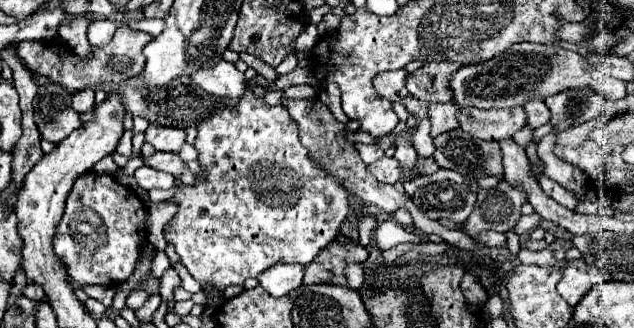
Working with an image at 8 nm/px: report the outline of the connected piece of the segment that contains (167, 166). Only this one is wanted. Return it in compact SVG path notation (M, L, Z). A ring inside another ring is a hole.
M155 152L153 156L149 158L143 158L143 162L149 166L149 168L155 168L155 170L161 170L161 172L169 172L173 176L179 176L187 166L183 164L183 160L173 154L173 152Z

